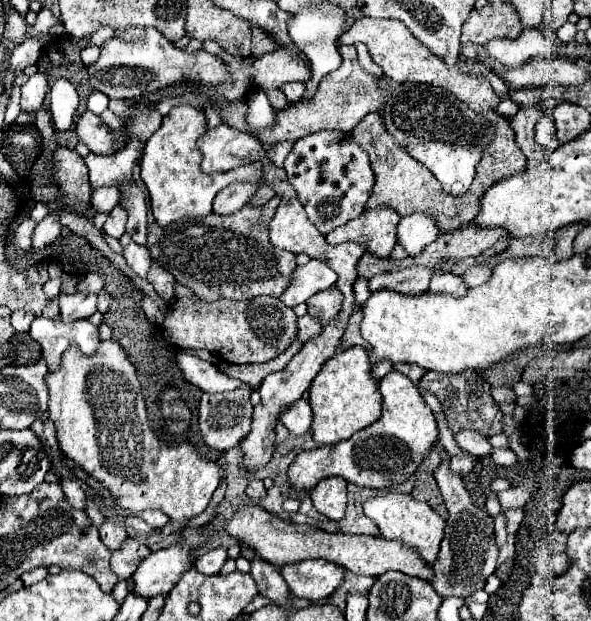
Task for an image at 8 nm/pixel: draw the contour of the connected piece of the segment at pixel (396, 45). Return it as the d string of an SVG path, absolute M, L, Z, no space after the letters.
M361 17L357 19L347 33L343 33L343 37L339 39L343 45L357 45L357 43L365 43L369 49L371 59L383 69L385 77L393 79L393 81L411 81L411 83L429 83L435 87L443 87L447 91L451 91L455 97L459 97L461 101L465 101L473 111L481 113L481 111L491 111L497 103L499 97L493 91L491 83L475 73L465 73L461 69L461 63L449 67L447 63L443 63L443 59L439 59L437 55L433 55L429 49L425 49L423 43L419 43L411 31L395 19L373 19L373 17Z

